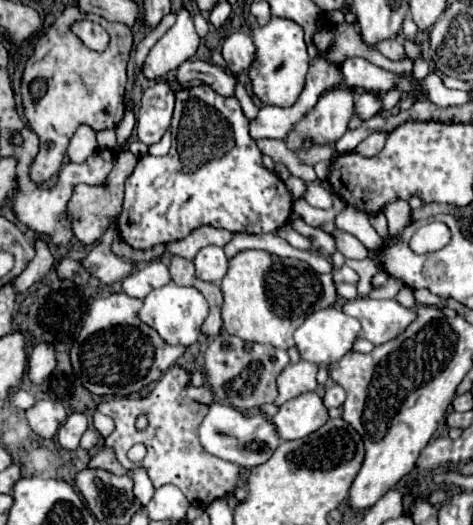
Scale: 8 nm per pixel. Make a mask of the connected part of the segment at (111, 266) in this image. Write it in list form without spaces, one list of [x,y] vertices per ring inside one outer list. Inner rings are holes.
[[[110,235],[102,237],[100,243],[96,243],[90,253],[80,259],[80,265],[94,277],[98,277],[102,283],[110,285],[116,281],[122,281],[128,273],[132,273],[134,265],[130,265],[128,261],[116,257],[110,251]]]

